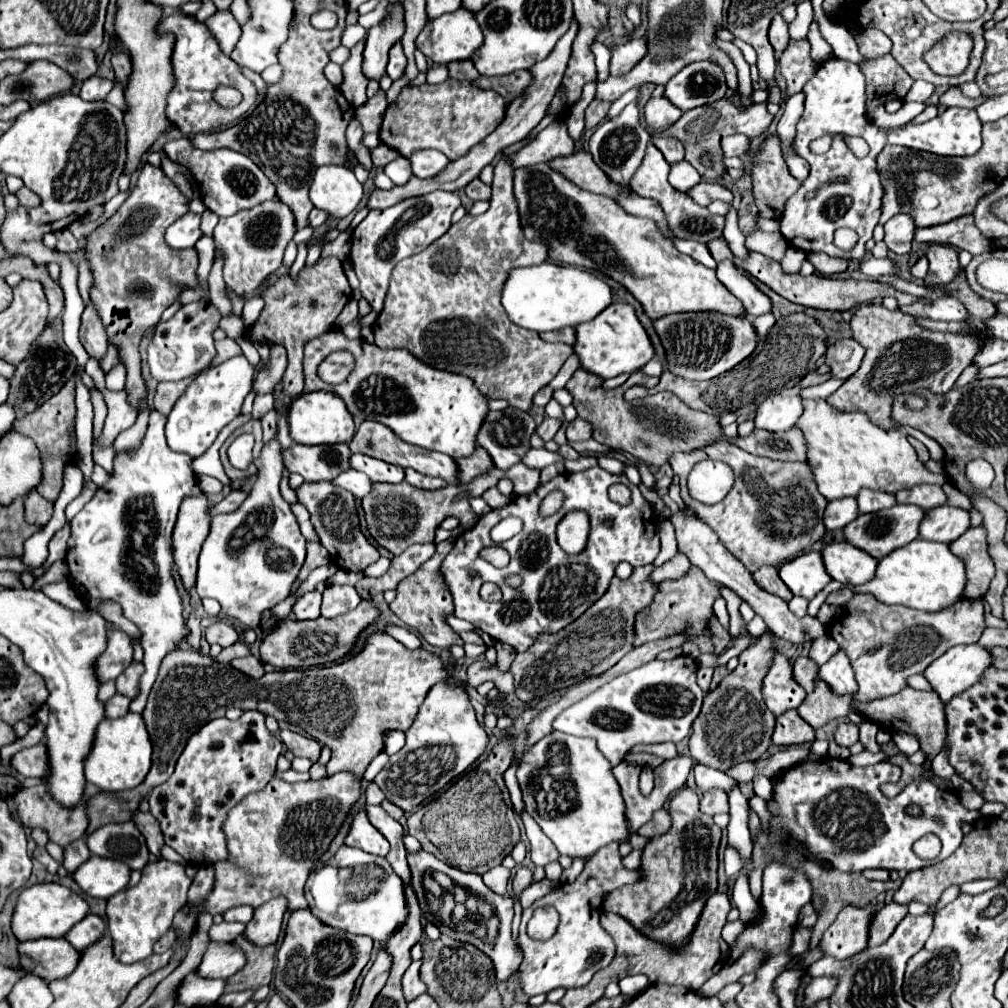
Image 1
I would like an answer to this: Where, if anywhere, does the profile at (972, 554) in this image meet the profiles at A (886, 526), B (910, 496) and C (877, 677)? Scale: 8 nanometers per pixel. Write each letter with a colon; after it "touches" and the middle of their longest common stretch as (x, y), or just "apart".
A: apart
B: apart
C: touches (973, 599)

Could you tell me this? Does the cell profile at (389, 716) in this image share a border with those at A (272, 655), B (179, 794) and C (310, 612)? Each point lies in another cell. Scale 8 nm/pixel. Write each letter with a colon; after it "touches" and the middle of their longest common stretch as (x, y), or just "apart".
A: touches (311, 667)
B: touches (183, 750)
C: apart

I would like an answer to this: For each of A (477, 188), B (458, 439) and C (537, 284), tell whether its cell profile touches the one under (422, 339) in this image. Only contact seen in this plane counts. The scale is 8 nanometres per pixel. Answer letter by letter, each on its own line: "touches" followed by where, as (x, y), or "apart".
A: touches (491, 193)
B: touches (435, 367)
C: touches (501, 297)

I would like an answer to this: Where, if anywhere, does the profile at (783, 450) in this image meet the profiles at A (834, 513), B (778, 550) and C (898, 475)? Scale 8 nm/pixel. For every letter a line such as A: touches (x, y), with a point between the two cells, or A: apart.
A: apart
B: touches (765, 456)
C: touches (805, 439)

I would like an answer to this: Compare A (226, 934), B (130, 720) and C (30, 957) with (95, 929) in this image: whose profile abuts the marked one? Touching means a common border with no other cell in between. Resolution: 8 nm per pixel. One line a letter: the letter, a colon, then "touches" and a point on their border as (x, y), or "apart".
A: apart
B: apart
C: touches (72, 945)

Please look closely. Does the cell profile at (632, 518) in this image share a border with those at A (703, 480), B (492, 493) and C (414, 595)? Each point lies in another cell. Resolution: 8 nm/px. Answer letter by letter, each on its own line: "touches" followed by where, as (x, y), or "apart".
A: apart
B: touches (501, 507)
C: touches (444, 577)

